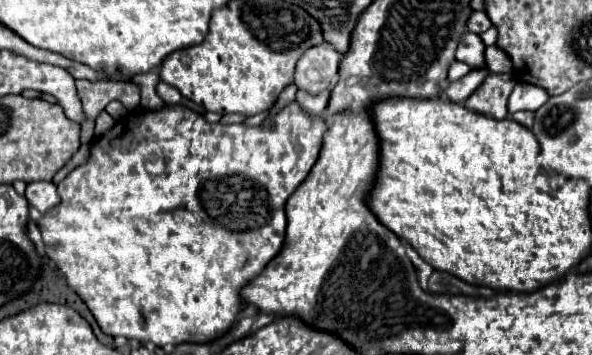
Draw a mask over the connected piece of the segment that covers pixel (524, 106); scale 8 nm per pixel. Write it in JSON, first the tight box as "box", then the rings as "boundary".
{"box":[508,83,548,115],"boundary":[[[516,83],[508,99],[508,113],[512,115],[516,111],[536,111],[546,101],[548,101],[548,93],[544,89],[526,83]]]}

